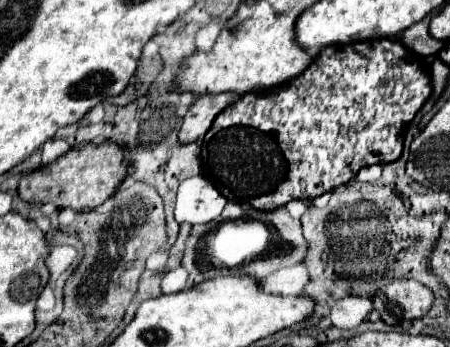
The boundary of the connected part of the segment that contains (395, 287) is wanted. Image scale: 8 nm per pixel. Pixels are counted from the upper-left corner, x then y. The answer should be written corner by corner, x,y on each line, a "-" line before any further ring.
393,280
373,296
373,306
385,324
399,324
401,318
421,318
433,304
433,292
417,280

